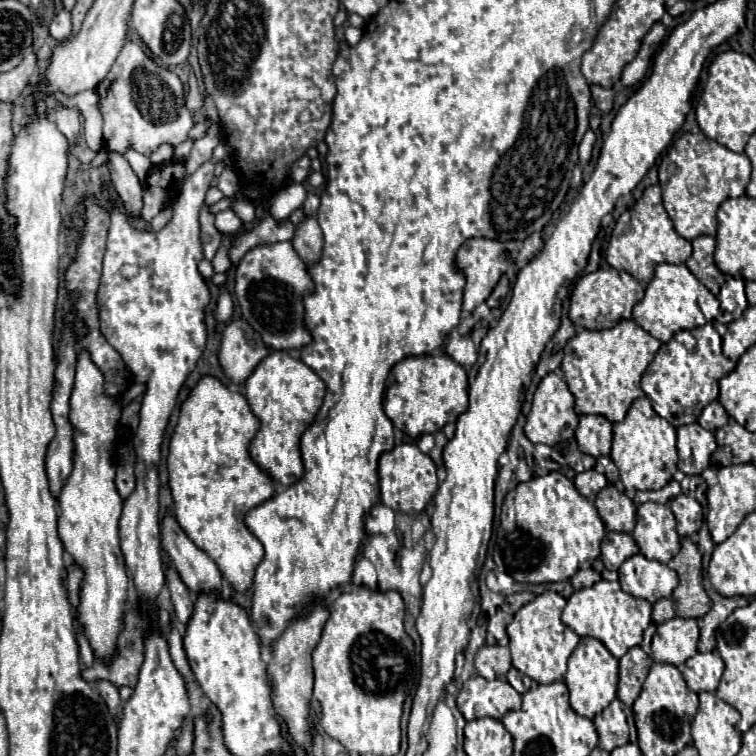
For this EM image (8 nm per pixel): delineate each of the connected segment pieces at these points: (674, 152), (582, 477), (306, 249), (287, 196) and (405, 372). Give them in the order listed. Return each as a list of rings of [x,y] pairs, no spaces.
[[[686,132],[674,140],[670,152],[662,158],[658,176],[664,208],[674,222],[676,232],[686,240],[694,240],[702,234],[716,236],[716,210],[726,198],[742,196],[746,192],[750,182],[750,160],[746,154],[732,152],[702,132]]]
[[[586,470],[586,472],[576,474],[574,484],[576,484],[576,490],[578,490],[582,496],[586,496],[590,502],[594,502],[596,494],[608,484],[608,480],[606,480],[606,476],[604,476],[602,472],[598,472],[598,470]]]
[[[306,216],[298,226],[296,226],[296,234],[292,238],[292,244],[296,248],[296,252],[300,254],[300,258],[306,262],[306,264],[312,264],[320,258],[320,252],[322,252],[322,230],[316,222],[316,218],[312,216]]]
[[[290,182],[276,192],[276,196],[272,200],[272,206],[270,206],[270,212],[278,222],[282,222],[290,216],[292,210],[300,208],[304,200],[306,200],[304,186],[298,184],[298,182]]]
[[[448,354],[406,356],[390,370],[384,392],[384,412],[390,422],[410,438],[442,430],[444,424],[456,420],[462,410],[466,410],[466,370]]]

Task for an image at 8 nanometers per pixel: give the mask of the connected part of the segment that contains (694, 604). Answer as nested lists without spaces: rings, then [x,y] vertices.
[[[682,538],[680,552],[668,562],[678,572],[680,584],[674,590],[676,616],[680,618],[702,618],[712,602],[702,586],[702,554],[690,538]]]

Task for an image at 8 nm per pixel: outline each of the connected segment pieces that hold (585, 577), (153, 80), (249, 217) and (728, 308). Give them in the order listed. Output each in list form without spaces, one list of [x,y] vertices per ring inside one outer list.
[[[590,568],[590,570],[578,570],[578,572],[570,578],[570,582],[572,582],[574,590],[588,588],[590,584],[596,584],[598,580],[600,580],[600,574],[598,574],[598,572],[594,572],[592,568]]]
[[[126,42],[110,74],[98,86],[98,106],[104,118],[104,144],[124,154],[128,146],[150,156],[162,142],[178,146],[188,138],[194,120],[184,108],[184,88],[180,78],[158,66],[138,42]]]
[[[232,198],[231,208],[237,212],[242,222],[250,223],[255,218],[256,207],[253,203],[246,203],[246,201],[236,200]]]
[[[727,278],[720,287],[717,298],[720,302],[721,311],[731,313],[734,319],[740,318],[748,307],[744,280]]]

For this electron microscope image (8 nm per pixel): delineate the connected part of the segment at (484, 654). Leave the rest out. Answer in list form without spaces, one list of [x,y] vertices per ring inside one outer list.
[[[482,646],[476,654],[474,668],[486,680],[504,678],[512,668],[510,650],[506,646]]]

